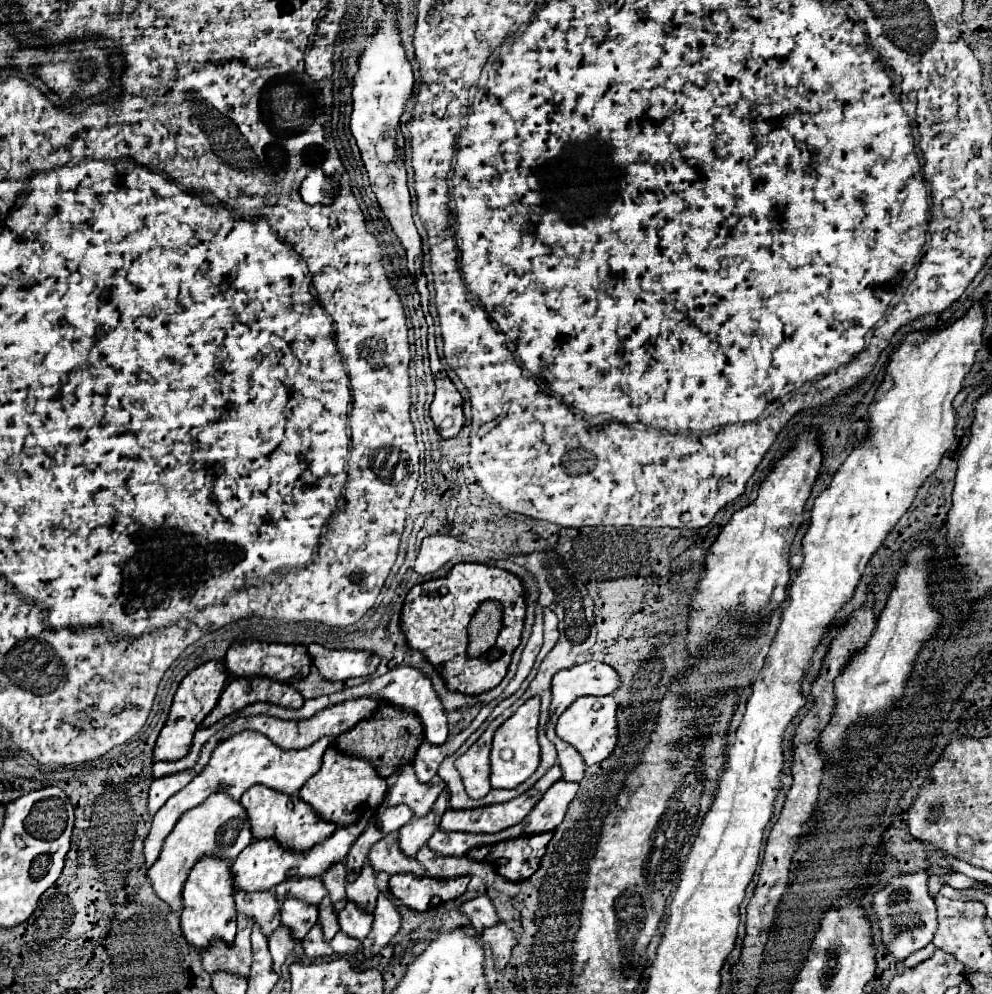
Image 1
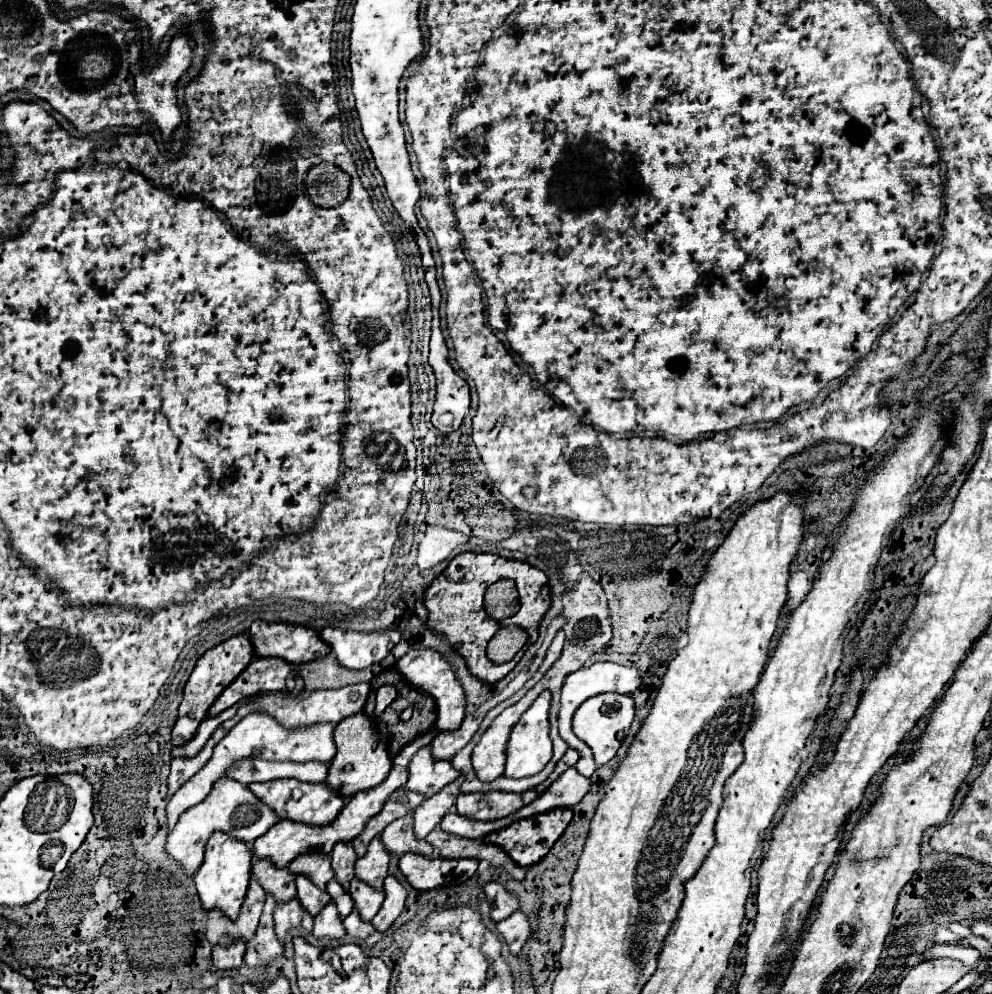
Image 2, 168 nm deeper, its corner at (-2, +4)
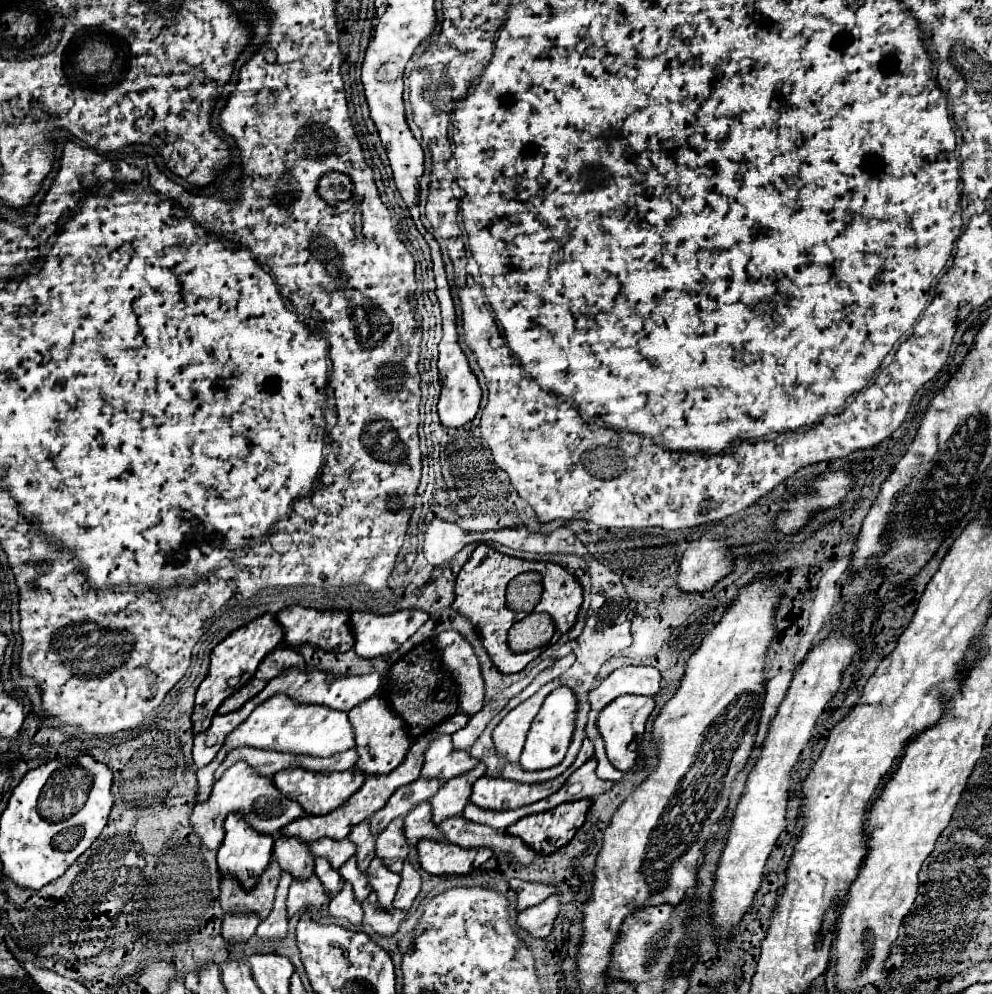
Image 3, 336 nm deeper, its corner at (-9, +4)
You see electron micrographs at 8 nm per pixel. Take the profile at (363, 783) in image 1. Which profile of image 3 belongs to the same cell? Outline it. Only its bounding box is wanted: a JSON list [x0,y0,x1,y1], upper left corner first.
[348,694,412,776]

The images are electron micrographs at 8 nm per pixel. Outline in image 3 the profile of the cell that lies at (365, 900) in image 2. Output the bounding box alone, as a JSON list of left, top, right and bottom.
[366,858,400,910]

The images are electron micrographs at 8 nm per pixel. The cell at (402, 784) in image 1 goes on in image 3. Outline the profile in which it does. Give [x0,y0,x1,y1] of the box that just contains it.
[422,736,478,782]

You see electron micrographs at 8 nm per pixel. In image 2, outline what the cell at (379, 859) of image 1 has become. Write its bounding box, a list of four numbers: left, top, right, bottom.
[381,814,433,856]

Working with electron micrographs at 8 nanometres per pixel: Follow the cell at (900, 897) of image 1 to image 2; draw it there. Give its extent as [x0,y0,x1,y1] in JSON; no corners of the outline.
[933,926,967,945]

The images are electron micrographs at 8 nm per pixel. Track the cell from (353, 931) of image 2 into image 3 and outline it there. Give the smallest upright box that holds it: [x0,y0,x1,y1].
[362,892,404,936]

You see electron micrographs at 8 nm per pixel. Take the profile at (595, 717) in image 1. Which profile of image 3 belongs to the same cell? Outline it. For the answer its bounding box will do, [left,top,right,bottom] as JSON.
[596,696,654,770]

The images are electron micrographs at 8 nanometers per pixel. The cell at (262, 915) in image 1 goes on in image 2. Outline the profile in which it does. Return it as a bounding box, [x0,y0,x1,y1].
[253,858,295,904]

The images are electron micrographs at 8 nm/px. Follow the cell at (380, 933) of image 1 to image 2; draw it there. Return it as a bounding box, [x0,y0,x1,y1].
[371,876,407,932]

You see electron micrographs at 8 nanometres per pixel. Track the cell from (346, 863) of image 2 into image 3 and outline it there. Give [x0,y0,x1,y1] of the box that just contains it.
[348,820,376,870]

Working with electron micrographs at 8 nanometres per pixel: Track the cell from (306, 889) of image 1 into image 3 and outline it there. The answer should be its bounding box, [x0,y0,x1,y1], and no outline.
[310,838,354,870]

